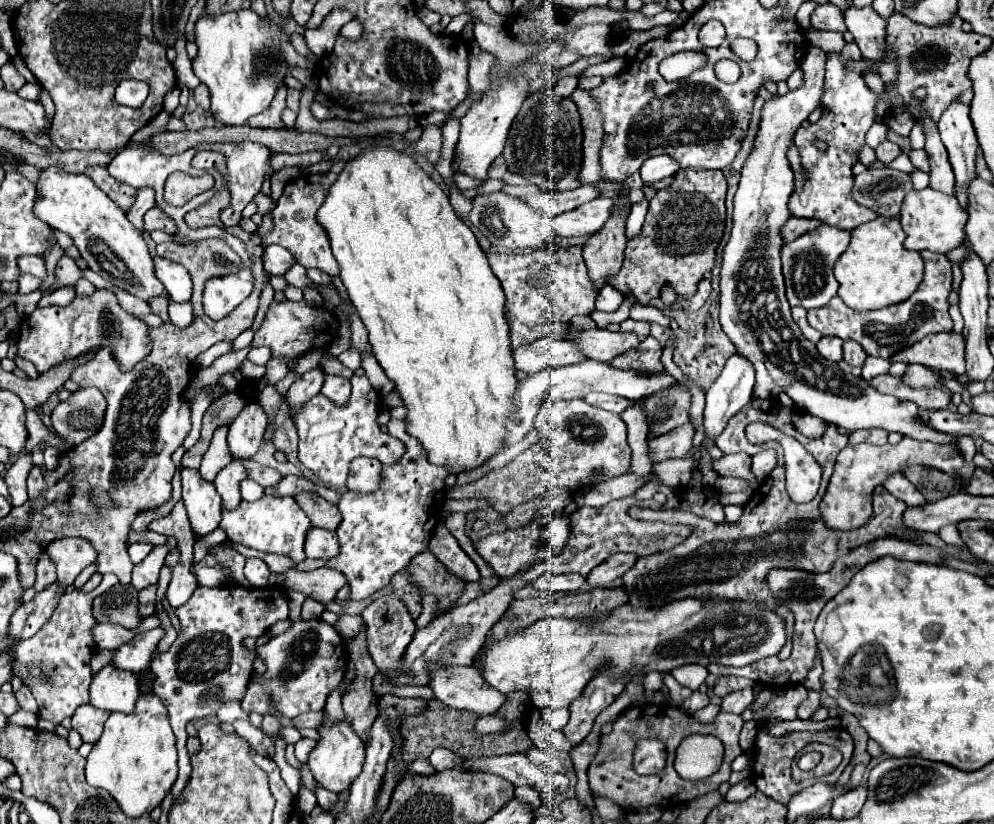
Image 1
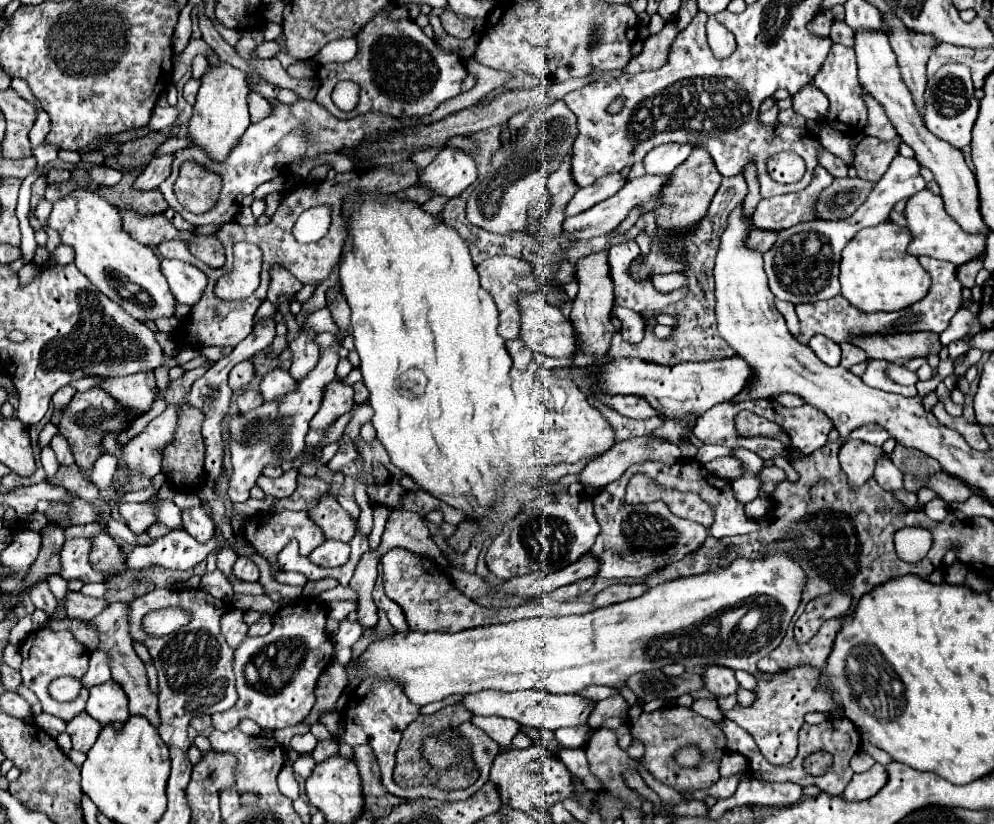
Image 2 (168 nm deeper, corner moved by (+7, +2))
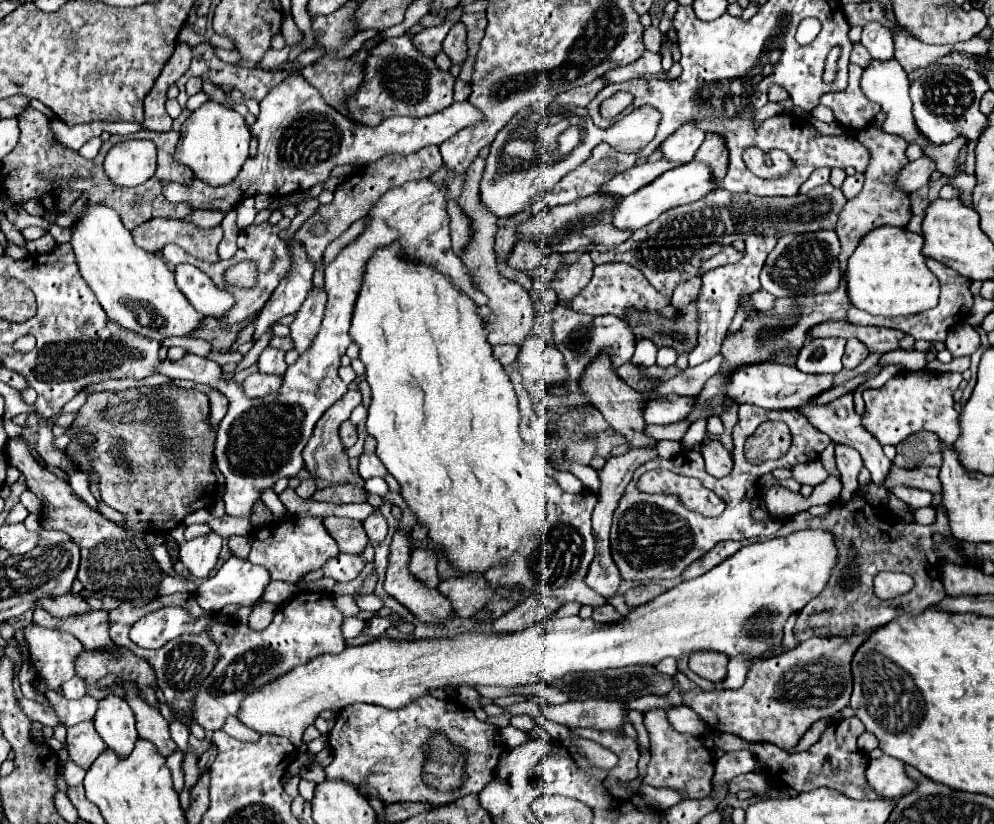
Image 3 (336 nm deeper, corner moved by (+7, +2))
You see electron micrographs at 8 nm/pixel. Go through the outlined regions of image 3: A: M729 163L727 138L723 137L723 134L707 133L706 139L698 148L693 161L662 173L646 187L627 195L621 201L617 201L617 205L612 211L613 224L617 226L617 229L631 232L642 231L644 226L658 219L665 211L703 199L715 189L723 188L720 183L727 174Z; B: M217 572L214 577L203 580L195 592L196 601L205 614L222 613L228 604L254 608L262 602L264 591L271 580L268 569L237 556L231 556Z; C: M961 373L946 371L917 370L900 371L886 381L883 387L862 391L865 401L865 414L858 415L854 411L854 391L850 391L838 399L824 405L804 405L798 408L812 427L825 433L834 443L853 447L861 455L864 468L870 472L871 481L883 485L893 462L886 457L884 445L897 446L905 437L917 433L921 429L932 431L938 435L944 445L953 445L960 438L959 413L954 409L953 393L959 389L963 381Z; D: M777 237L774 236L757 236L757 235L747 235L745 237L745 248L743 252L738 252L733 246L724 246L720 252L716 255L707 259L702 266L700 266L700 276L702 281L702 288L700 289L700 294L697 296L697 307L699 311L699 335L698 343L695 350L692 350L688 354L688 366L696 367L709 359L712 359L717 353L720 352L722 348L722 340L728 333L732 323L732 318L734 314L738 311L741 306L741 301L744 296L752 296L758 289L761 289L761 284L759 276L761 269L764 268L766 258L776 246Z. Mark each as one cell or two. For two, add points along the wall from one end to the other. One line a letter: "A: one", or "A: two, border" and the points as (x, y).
A: two, border (694, 160), (707, 162), (710, 165), (714, 179), (719, 183)
B: one
C: two, border (861, 416), (863, 425), (883, 445)
D: two, border (743, 252), (741, 257), (735, 262), (713, 268), (702, 276)

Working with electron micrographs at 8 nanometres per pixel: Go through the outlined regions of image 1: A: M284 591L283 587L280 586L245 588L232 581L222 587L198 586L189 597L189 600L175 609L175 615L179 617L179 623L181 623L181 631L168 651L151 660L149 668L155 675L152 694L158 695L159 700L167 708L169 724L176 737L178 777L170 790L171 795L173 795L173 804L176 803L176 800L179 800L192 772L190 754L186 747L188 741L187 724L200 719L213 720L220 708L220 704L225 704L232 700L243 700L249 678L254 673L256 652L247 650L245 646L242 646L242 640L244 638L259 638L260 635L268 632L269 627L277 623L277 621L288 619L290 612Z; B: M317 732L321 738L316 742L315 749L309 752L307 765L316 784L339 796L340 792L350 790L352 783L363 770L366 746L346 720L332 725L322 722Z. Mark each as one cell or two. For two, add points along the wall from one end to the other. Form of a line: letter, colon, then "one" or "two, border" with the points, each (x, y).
A: one
B: one

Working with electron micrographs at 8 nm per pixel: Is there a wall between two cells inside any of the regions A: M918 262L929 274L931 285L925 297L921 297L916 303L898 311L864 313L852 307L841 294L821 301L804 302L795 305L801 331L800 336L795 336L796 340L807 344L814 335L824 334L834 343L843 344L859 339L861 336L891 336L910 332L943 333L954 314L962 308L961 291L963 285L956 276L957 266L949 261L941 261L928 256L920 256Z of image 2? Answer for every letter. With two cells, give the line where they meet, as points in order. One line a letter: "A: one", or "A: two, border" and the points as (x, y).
A: one

